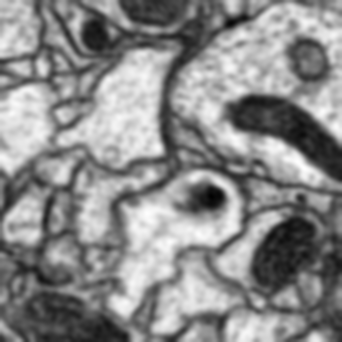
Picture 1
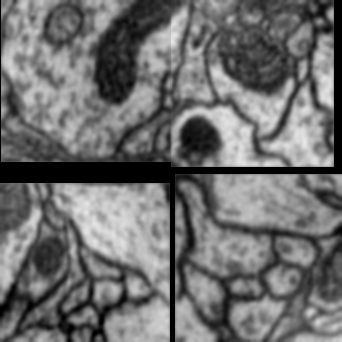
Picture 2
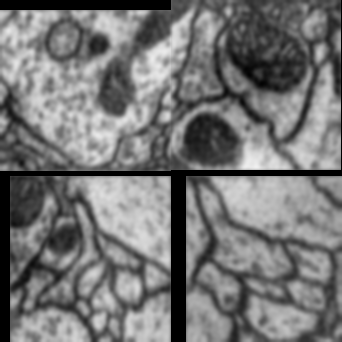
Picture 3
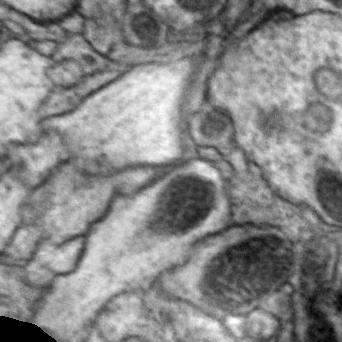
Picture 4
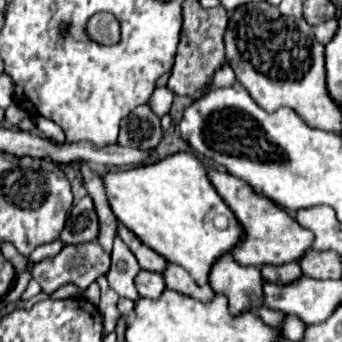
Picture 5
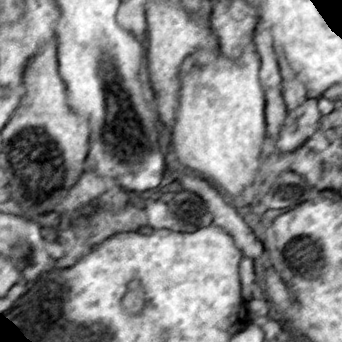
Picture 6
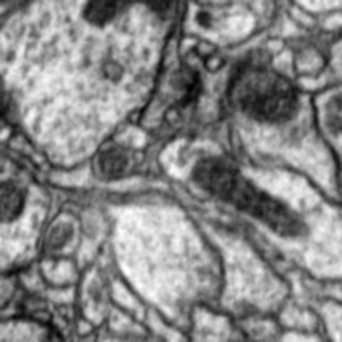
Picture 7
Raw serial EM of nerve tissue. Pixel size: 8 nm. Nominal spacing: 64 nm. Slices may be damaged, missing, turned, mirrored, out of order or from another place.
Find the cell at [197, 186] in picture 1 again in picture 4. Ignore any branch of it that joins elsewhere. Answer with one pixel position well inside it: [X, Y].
[141, 236]

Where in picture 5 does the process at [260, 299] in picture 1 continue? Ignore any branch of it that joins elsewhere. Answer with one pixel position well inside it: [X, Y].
[325, 32]

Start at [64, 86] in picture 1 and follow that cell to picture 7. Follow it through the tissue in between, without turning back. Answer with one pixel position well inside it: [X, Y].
[120, 325]

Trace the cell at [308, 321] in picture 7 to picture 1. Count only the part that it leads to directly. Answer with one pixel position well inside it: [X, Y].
[63, 254]

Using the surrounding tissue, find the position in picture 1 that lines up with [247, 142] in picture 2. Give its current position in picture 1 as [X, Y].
[198, 249]

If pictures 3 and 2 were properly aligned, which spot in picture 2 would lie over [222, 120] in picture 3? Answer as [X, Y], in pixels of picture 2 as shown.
[218, 126]

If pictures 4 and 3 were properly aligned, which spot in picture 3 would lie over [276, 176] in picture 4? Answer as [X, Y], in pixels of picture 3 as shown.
[166, 77]

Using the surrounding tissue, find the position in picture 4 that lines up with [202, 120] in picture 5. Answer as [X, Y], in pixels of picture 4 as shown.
[202, 182]

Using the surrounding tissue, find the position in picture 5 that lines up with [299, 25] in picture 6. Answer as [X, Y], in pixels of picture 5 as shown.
[202, 339]

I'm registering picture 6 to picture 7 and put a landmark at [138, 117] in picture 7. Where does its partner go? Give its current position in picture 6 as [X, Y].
[144, 228]

